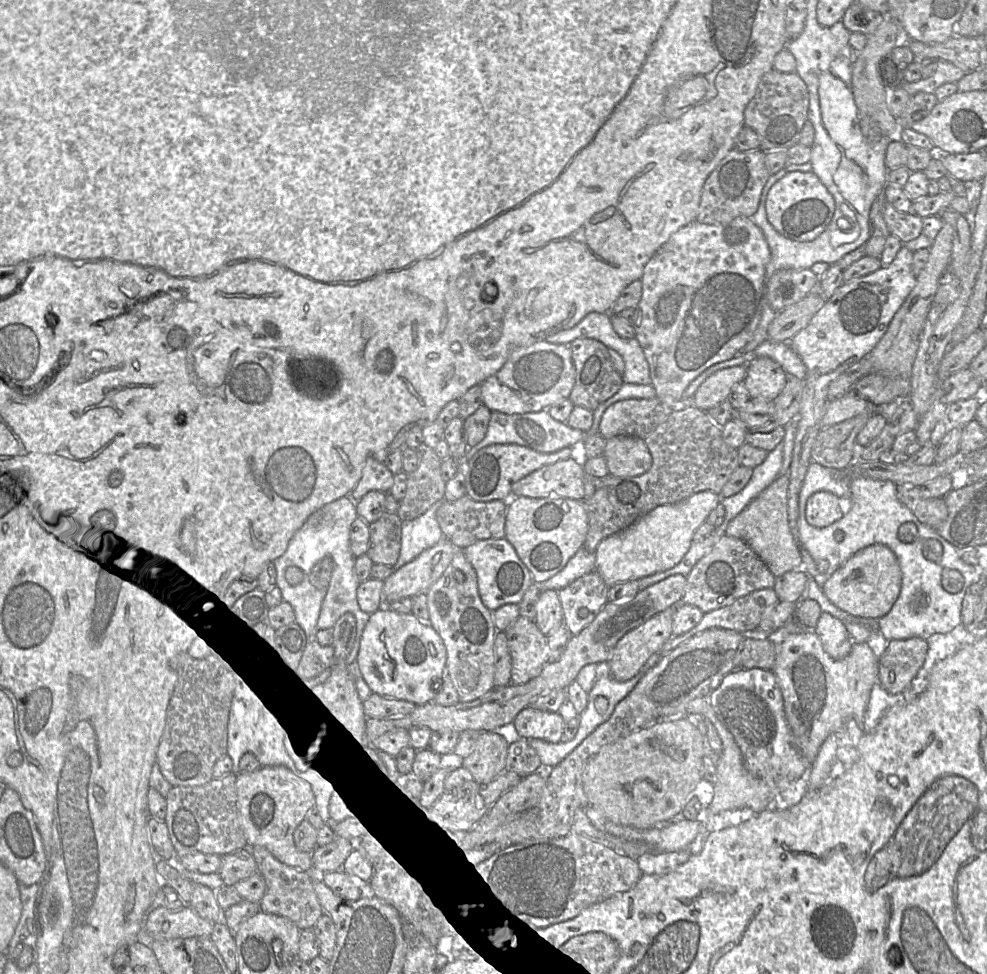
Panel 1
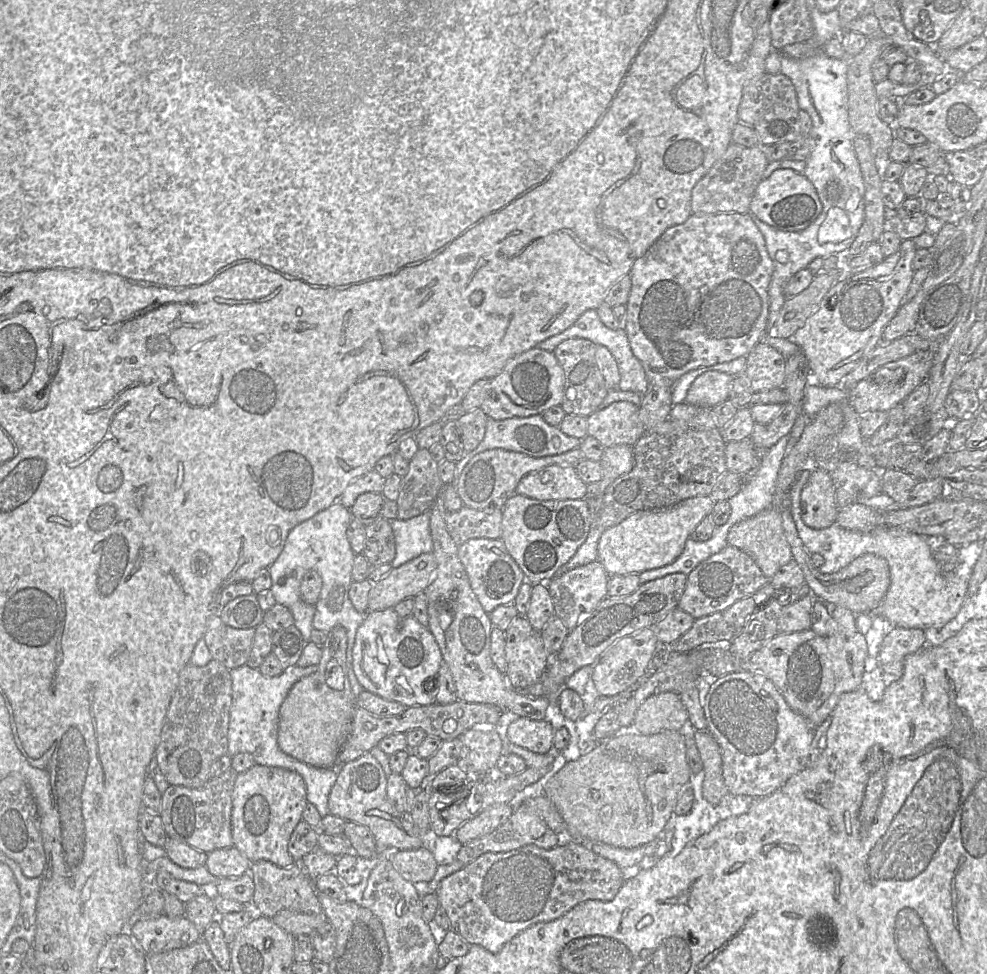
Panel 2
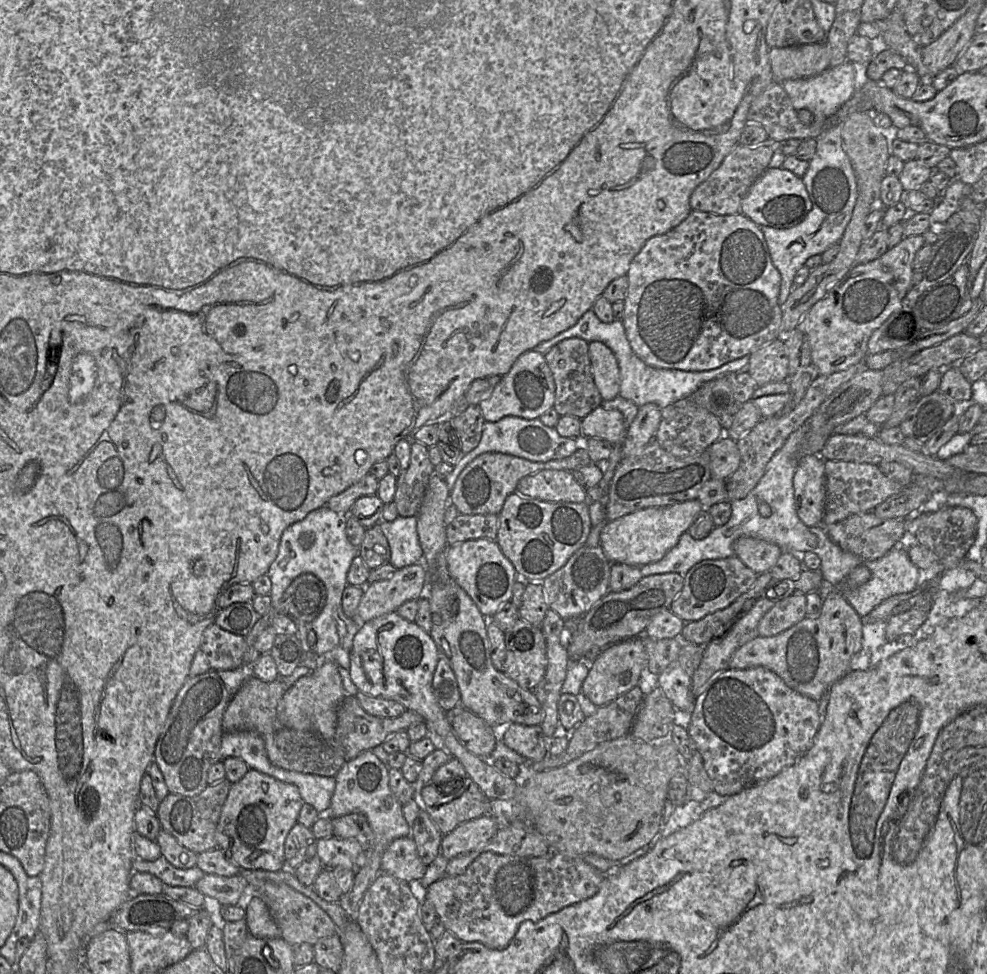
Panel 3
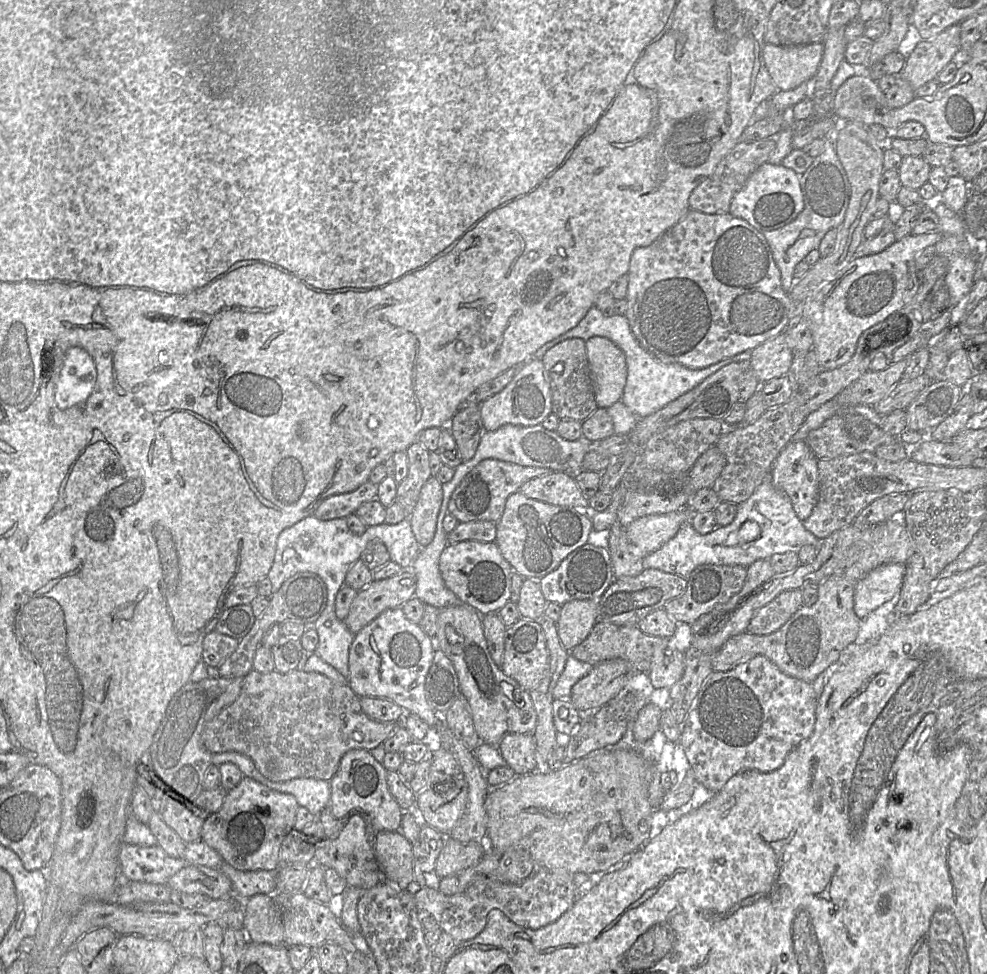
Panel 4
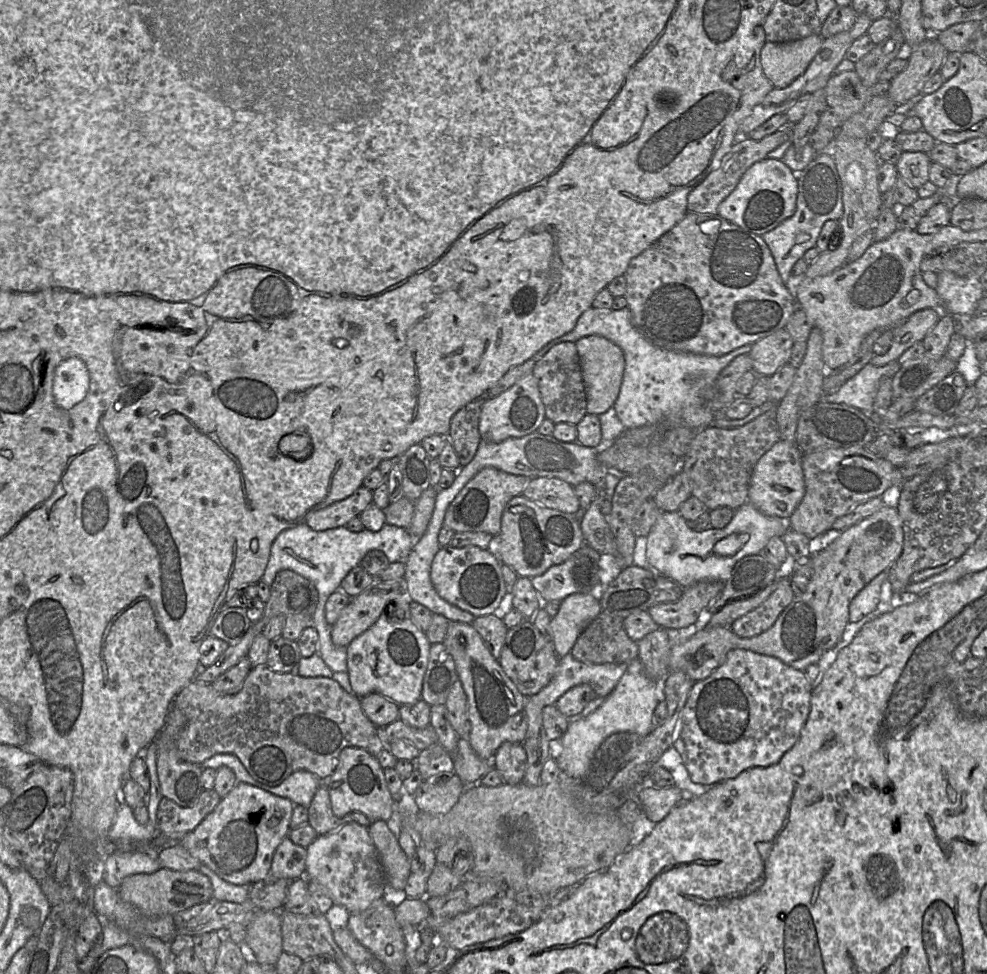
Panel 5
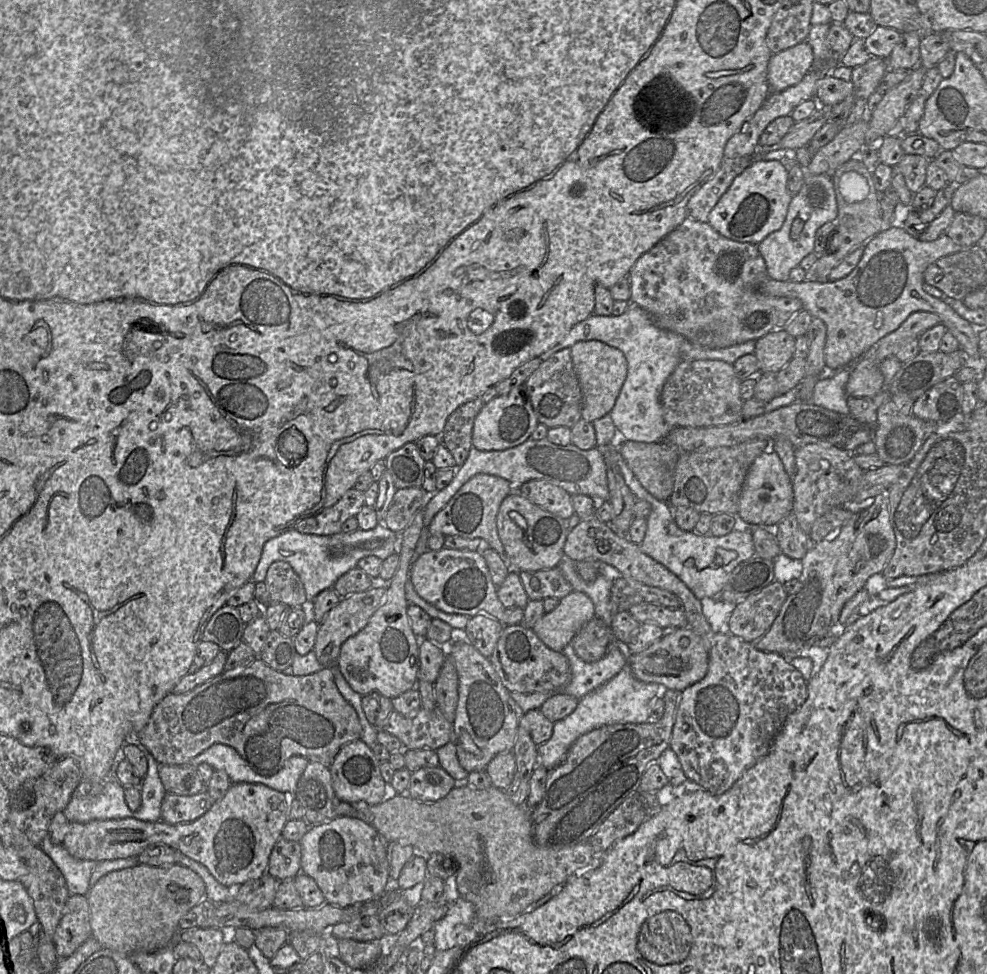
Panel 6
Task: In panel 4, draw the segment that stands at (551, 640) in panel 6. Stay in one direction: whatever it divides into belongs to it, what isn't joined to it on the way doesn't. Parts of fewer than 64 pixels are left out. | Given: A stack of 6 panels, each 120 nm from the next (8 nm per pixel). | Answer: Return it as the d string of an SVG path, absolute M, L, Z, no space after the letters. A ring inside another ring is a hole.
M572 600L561 606L556 622L562 646L571 651L583 642L597 622L597 601Z

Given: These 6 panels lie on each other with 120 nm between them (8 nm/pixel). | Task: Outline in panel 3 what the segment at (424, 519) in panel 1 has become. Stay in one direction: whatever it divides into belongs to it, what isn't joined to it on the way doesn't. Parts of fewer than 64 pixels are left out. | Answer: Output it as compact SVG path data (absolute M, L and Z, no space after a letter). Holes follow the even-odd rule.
M398 516L394 521L379 524L390 547L390 563L396 569L422 563L423 551L419 543L417 517Z

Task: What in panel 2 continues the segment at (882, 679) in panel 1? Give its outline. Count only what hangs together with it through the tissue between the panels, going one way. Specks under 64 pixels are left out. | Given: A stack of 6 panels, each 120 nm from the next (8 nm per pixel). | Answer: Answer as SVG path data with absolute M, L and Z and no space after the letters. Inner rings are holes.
M902 627L889 629L878 654L878 665L882 668L886 685L902 677L905 658L920 651L925 645L923 629Z

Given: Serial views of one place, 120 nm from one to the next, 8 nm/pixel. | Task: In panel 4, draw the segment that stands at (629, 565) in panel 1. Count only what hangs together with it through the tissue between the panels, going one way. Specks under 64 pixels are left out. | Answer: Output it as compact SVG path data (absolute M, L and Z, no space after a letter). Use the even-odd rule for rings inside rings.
M683 508L666 514L644 516L626 526L625 532L629 541L645 556L673 538L681 525L690 521L691 514L688 508Z

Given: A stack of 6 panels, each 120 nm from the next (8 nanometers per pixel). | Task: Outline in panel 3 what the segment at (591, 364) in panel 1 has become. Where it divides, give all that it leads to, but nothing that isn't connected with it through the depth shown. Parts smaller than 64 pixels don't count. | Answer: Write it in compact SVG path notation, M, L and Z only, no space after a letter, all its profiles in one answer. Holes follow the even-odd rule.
M581 338L565 339L545 354L545 360L555 383L553 408L560 416L570 415L583 419L594 409L601 406L603 399L593 379L589 343L586 340Z

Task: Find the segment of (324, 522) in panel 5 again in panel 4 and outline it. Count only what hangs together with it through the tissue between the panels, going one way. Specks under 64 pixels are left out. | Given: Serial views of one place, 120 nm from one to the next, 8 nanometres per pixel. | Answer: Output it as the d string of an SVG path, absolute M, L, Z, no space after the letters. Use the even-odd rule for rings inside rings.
M367 481L352 492L335 494L324 499L313 515L319 520L346 518L354 514L361 504L376 497L377 485Z

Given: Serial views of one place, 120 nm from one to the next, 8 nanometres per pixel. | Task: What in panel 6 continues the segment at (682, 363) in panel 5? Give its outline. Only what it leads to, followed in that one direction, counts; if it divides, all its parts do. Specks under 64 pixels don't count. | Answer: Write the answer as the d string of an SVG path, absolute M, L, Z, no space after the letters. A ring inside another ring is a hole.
M628 303L628 308L619 316L590 315L539 357L544 361L561 349L588 340L604 342L625 356L627 375L609 414L618 431L619 440L645 443L664 441L672 429L664 420L660 397L667 378L678 364L685 360L721 360L733 364L739 357L754 353L756 344L756 341L749 340L725 348L704 347L675 332L659 328L646 311L636 304Z

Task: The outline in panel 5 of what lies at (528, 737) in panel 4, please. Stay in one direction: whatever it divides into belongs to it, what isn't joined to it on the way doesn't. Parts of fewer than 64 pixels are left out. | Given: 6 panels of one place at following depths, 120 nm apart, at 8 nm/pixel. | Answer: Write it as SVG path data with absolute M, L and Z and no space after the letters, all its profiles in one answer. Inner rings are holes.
M504 742L494 756L494 769L502 774L509 785L523 781L526 764L527 754L522 743Z

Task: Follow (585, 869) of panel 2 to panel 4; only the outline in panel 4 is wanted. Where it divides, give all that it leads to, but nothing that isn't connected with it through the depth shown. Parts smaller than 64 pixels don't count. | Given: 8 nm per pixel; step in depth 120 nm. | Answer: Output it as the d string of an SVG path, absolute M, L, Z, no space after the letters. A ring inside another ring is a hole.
M536 868L531 876L518 884L478 876L462 893L445 895L438 889L425 886L414 894L414 899L418 911L427 911L443 932L457 942L464 942L475 938L485 929L492 910L500 910L513 923L524 928L538 929L554 922L580 898L574 874L565 869Z

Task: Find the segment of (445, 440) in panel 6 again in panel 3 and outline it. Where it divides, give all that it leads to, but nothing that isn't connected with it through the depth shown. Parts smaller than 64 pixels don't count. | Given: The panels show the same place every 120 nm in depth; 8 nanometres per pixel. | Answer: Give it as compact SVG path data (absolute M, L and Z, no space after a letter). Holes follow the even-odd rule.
M470 405L463 413L450 421L460 438L462 453L467 454L476 448L482 437L483 425L486 422L480 407Z

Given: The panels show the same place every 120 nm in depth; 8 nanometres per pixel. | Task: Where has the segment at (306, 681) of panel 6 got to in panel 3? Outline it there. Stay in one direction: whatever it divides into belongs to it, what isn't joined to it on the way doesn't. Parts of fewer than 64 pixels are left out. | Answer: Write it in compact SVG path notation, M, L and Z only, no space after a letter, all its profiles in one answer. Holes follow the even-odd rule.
M252 675L231 697L222 718L224 732L255 731L260 734L271 763L286 770L335 777L345 763L363 751L372 750L393 734L424 722L421 715L406 710L396 718L373 716L360 706L356 696L345 696L337 711L335 735L331 740L325 740L314 732L287 728L280 723L277 707L289 688L281 679L265 682Z

